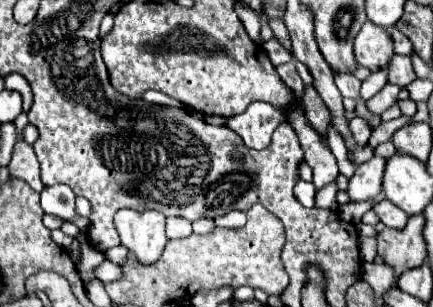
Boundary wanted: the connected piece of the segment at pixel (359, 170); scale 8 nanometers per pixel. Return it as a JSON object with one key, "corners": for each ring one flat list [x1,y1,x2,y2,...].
{"corners":[[373,156,369,162,355,168,355,174,349,180,347,194,353,202,367,202,381,192,381,178,385,170,385,158]]}

